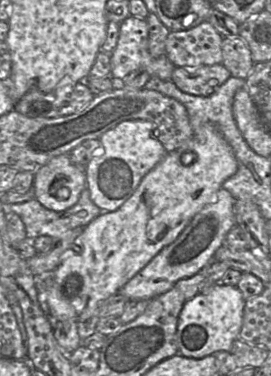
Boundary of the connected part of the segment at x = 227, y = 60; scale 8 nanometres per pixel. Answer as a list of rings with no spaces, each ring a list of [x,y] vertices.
[[[240,36],[223,37],[223,65],[233,77],[246,79],[254,66],[247,43]]]

